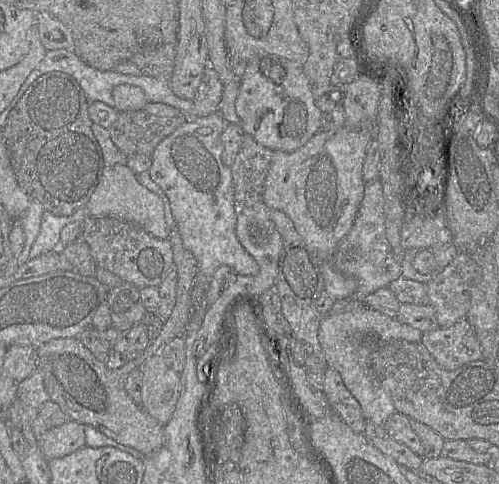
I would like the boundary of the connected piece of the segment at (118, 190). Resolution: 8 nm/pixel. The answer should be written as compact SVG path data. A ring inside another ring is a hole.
M126 164L105 166L101 182L85 208L88 216L116 218L141 227L156 239L168 239L170 230L166 226L164 207L161 199L139 184L134 173Z

